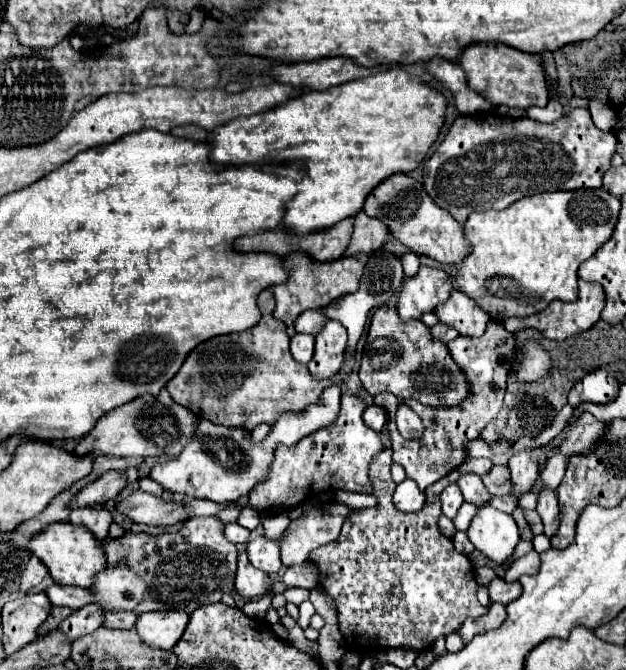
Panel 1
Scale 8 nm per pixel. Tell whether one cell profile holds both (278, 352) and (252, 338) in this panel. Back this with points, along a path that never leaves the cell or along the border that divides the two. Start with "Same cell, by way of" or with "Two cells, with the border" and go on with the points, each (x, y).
Same cell, by way of (266, 354)

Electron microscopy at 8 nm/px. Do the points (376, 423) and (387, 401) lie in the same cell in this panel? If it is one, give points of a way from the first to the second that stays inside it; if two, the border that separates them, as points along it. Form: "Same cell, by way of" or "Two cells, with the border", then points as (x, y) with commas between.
Two cells, with the border (374, 404), (381, 406), (384, 410), (386, 410), (386, 414), (389, 419)

